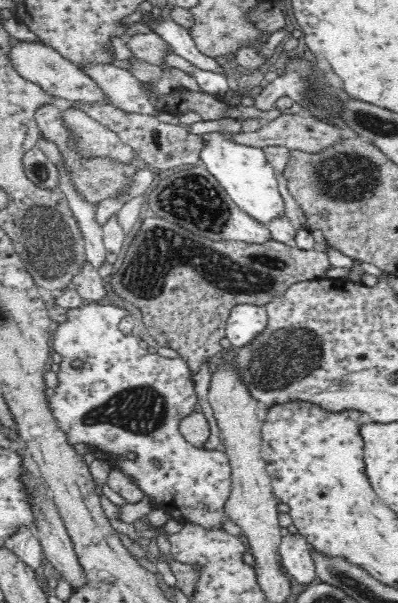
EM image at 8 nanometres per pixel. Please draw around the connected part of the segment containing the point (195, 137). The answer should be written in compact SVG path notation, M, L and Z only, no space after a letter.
M71 101L70 108L76 108L84 112L89 118L116 132L125 144L128 144L135 155L145 161L156 172L178 170L180 168L194 166L200 159L201 150L205 148L207 141L201 135L189 131L189 126L173 125L161 122L154 115L138 112L127 112L113 104L82 103Z

